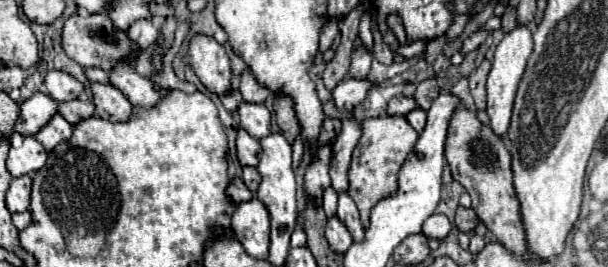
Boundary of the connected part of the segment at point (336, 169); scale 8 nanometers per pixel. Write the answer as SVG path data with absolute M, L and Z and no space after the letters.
M354 115L344 117L342 131L332 145L332 163L330 163L332 187L336 191L348 189L348 169L350 169L350 161L352 161L352 151L356 149L360 137L362 137L360 121Z

